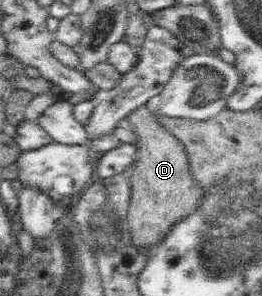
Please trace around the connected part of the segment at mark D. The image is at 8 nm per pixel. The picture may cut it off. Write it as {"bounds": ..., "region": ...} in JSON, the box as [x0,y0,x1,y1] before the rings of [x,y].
{"bounds":[124,107,205,251],"region":[[[137,107],[126,116],[124,124],[139,140],[137,159],[133,163],[135,170],[130,179],[132,187],[127,226],[135,246],[149,246],[149,250],[153,251],[156,245],[166,239],[173,226],[196,212],[205,192],[197,185],[190,171],[184,144],[157,120],[148,107]]]}

